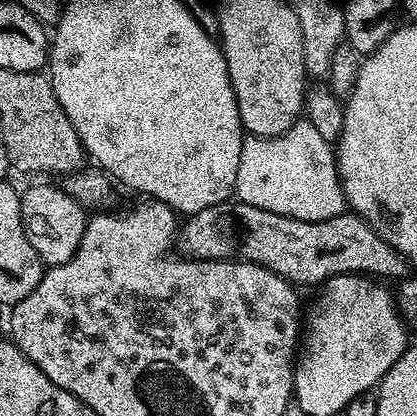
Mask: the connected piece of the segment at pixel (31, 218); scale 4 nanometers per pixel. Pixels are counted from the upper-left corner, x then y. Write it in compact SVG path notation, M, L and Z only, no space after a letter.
M35 183L21 195L21 221L25 225L25 237L33 244L33 249L47 267L56 267L81 245L81 237L87 228L89 215L83 204L77 202L62 186L54 187L51 183Z

